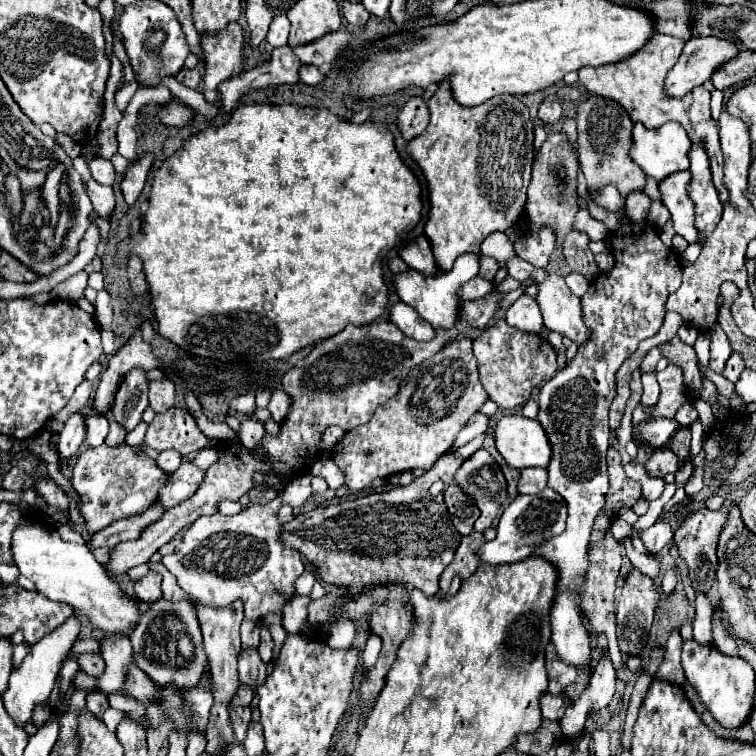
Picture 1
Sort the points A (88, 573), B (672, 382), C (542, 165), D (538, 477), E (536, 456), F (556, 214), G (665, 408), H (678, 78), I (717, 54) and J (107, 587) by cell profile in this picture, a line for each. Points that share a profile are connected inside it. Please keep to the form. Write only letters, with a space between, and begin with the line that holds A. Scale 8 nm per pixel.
A J
B G
C F
D
E
H I

